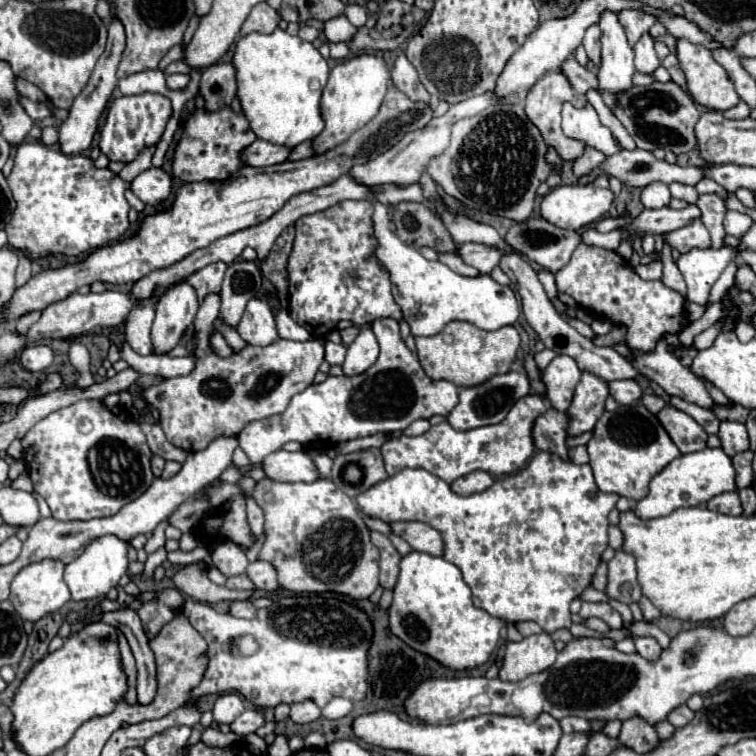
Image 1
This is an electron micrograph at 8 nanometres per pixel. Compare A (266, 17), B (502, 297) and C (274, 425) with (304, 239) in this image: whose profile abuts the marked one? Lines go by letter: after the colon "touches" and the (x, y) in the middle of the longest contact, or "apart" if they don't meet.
A: apart
B: touches (382, 265)
C: touches (385, 317)

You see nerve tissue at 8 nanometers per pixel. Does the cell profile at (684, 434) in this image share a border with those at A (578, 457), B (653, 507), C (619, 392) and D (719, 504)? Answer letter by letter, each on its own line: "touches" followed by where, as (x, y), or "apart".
A: apart
B: touches (693, 451)
C: apart
D: apart

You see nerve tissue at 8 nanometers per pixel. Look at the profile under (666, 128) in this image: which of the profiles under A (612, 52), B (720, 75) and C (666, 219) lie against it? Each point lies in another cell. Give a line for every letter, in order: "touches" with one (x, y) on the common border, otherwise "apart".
A: touches (620, 96)
B: touches (693, 99)
C: apart

